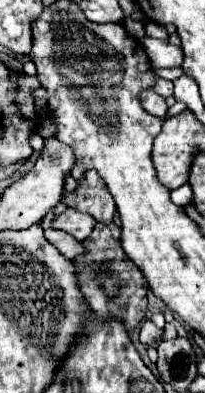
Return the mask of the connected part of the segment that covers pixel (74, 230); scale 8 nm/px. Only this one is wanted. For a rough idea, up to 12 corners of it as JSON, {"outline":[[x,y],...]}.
{"outline":[[65,209],[53,219],[55,229],[77,241],[91,235],[91,215]]}

